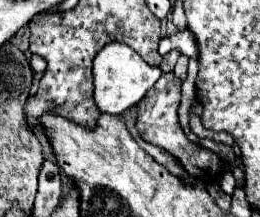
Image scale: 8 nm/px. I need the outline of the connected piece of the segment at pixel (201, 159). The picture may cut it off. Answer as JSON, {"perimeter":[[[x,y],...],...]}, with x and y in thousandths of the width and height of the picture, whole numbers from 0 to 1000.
{"perimeter":[[[627,341],[619,350],[619,406],[588,396],[565,442],[542,461],[535,479],[535,544],[527,544],[527,599],[550,627],[558,654],[612,673],[619,691],[665,710],[704,774],[719,783],[719,802],[750,811],[773,839],[835,839],[850,811],[850,728],[758,664],[735,664],[719,645],[719,627],[704,618],[688,562],[681,562],[681,498],[696,470],[696,369],[673,359],[673,341]]]}

